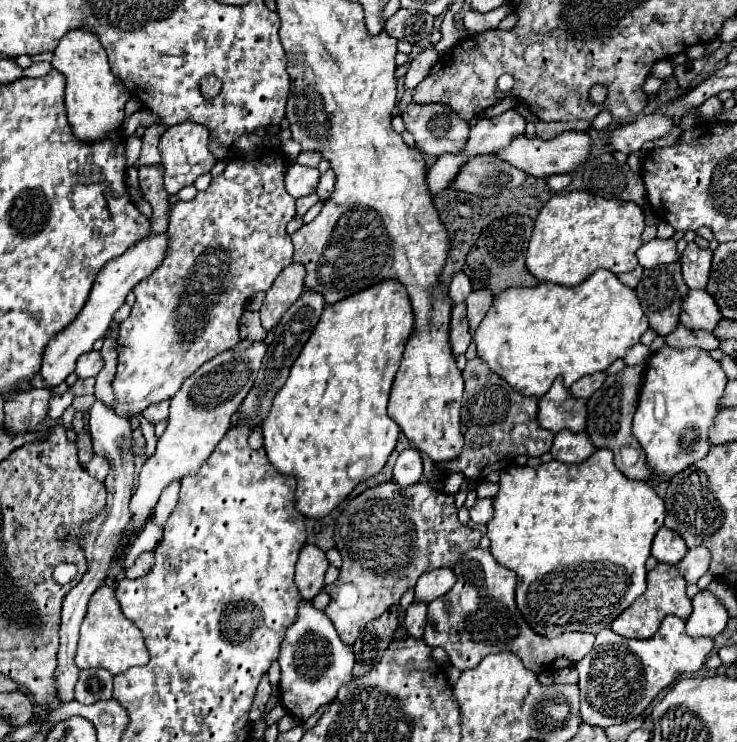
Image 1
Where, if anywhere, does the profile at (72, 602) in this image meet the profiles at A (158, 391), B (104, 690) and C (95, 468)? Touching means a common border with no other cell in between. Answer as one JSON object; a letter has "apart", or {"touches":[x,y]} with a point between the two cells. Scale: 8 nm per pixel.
{"A":{"touches":[119,415]},"B":{"touches":[75,684]},"C":{"touches":[108,463]}}

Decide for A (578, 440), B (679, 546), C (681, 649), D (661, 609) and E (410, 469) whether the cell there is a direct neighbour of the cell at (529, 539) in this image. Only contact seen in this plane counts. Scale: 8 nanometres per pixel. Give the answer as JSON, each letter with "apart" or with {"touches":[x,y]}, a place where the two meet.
{"A":{"touches":[576,462]},"B":{"touches":[653,540]},"C":{"touches":[601,629]},"D":{"touches":[633,601]},"E":"apart"}

